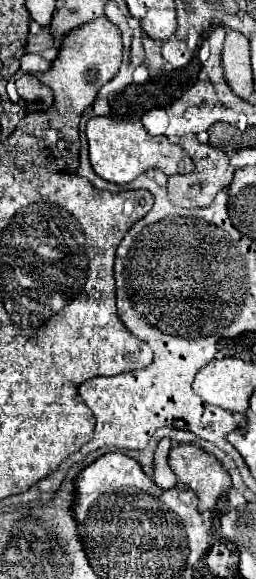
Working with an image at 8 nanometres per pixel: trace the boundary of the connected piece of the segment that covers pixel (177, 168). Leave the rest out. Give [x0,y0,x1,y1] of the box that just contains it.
[86,117,194,185]

